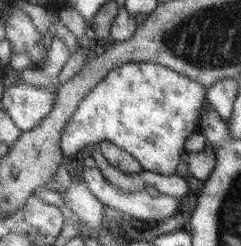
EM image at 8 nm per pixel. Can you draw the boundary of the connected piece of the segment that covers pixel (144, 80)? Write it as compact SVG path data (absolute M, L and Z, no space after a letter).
M152 62L122 64L109 71L79 103L62 134L64 158L73 158L87 144L109 141L135 157L143 170L176 174L185 141L191 134L201 132L205 103L206 88L183 73Z

